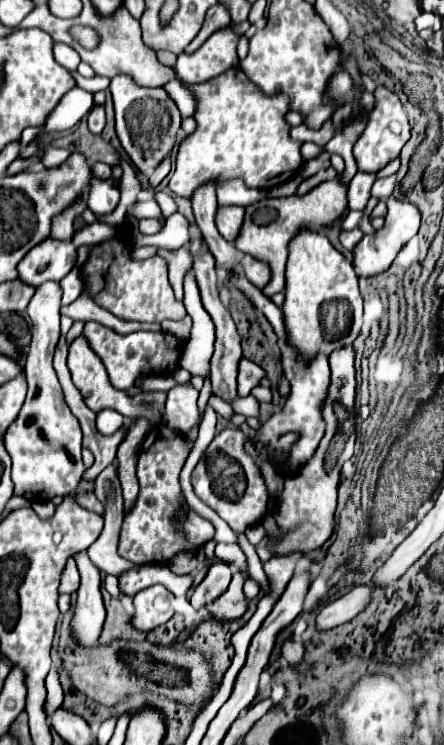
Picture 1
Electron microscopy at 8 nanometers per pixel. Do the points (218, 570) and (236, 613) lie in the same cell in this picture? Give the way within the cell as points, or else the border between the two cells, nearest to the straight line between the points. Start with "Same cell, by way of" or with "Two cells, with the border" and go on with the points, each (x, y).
Two cells, with the border (204, 608), (209, 602), (213, 602), (215, 598), (218, 598), (223, 592), (227, 591), (235, 572)

